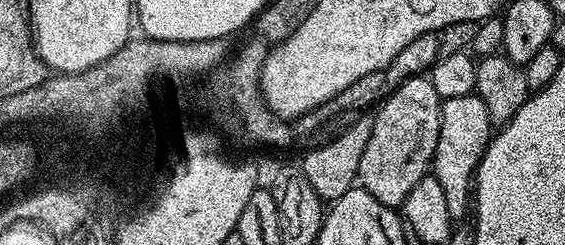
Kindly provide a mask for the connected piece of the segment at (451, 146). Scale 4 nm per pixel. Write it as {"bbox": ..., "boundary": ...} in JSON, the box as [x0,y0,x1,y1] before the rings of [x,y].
{"bbox":[431,94,494,222],"boundary":[[[475,94],[462,98],[450,98],[440,106],[440,129],[438,146],[432,155],[431,175],[438,178],[446,194],[446,210],[453,221],[460,222],[464,215],[469,215],[470,201],[474,196],[474,177],[480,164],[480,155],[488,146],[493,135],[494,125],[490,114],[486,114],[486,102]]]}

